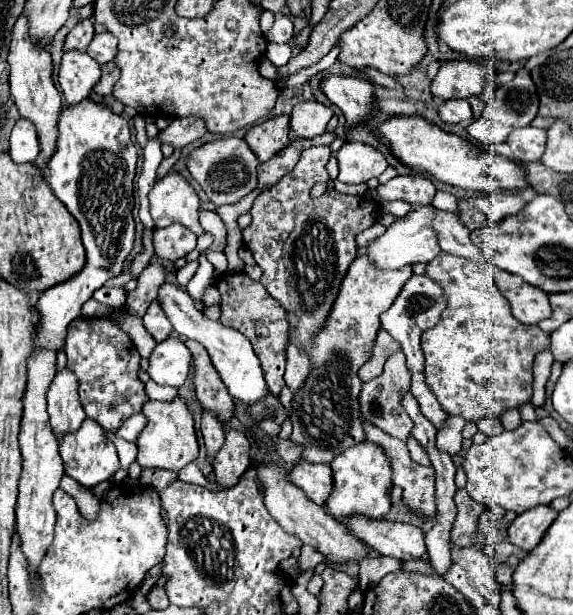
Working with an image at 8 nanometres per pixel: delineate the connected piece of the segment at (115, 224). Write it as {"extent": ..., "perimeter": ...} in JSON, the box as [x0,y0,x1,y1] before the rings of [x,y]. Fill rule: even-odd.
{"extent":[34,98,138,350],"perimeter":[[[88,98],[80,104],[62,108],[56,150],[48,160],[48,184],[56,198],[64,202],[80,224],[82,244],[86,248],[86,266],[78,272],[78,276],[40,292],[36,302],[40,312],[34,336],[36,350],[64,350],[68,326],[72,320],[80,318],[82,304],[94,290],[102,288],[106,280],[122,272],[124,260],[134,244],[132,182],[136,160],[138,154],[130,140],[128,122],[120,114],[114,114],[106,104]]]}

